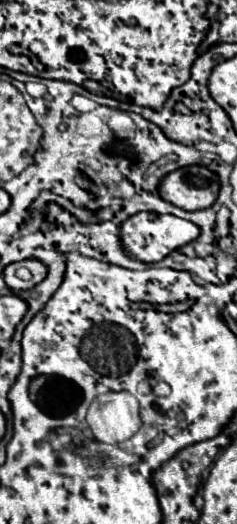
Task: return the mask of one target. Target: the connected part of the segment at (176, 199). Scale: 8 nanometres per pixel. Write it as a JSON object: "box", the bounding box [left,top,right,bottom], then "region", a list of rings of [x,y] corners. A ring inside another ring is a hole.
{"box":[160,166,220,210],"region":[[[184,166],[168,172],[160,182],[160,198],[182,210],[204,210],[218,198],[220,182],[204,166]]]}

